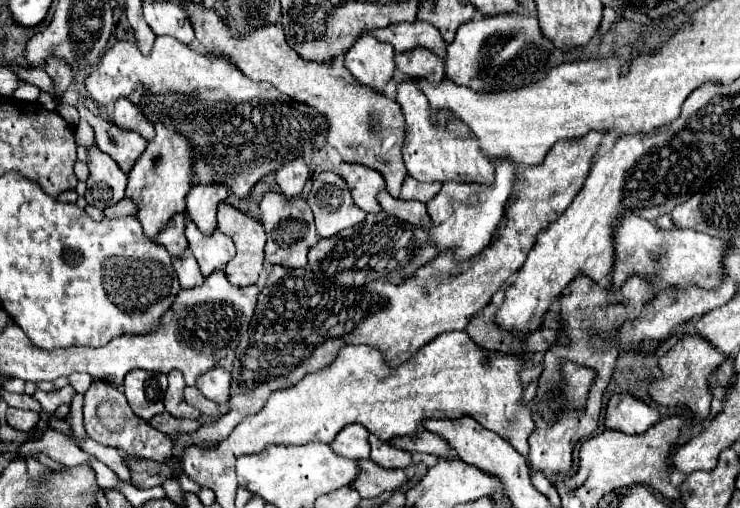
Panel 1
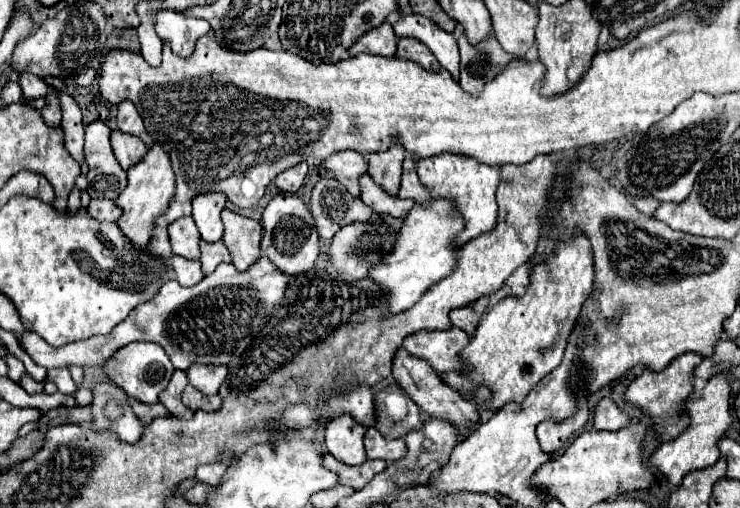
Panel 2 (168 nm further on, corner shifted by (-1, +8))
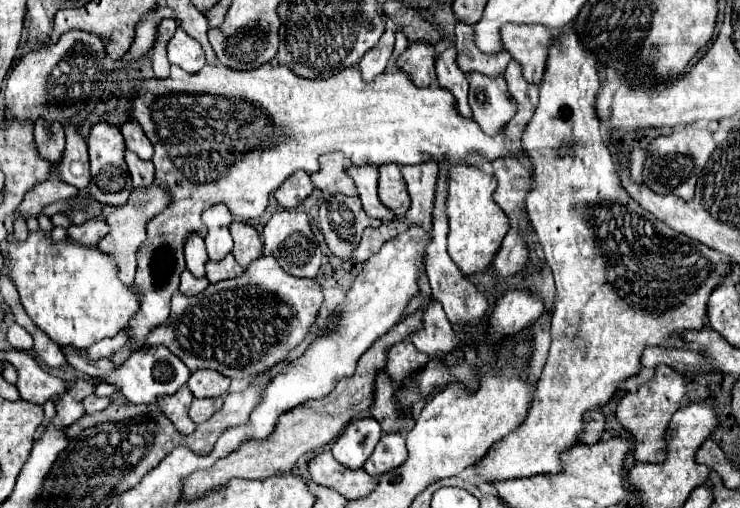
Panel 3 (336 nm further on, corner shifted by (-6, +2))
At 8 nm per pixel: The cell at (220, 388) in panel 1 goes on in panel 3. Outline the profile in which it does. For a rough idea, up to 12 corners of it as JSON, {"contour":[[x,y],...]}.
{"contour":[[198,369],[188,389],[198,397],[222,397],[230,379]]}

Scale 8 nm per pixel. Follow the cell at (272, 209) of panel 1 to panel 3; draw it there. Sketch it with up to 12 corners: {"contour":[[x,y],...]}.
{"contour":[[286,209],[262,231],[264,255],[314,279],[320,247],[306,213]]}

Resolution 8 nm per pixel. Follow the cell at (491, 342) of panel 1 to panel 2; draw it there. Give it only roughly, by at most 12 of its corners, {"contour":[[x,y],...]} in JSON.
{"contour":[[489,297],[451,313],[453,325],[473,337]]}

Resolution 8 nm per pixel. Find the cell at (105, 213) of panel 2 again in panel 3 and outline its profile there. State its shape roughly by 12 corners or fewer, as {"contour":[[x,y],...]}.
{"contour":[[106,221],[68,227],[68,239],[84,247],[96,245],[106,233]]}

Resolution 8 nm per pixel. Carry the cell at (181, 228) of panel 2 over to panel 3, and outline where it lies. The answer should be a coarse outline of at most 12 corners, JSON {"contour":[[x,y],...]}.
{"contour":[[190,235],[184,247],[186,269],[204,277],[204,239]]}

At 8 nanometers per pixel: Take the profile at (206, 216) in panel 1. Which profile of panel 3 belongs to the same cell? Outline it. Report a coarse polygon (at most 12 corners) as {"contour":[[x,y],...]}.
{"contour":[[222,205],[204,211],[204,239],[210,261],[232,251],[230,211]]}

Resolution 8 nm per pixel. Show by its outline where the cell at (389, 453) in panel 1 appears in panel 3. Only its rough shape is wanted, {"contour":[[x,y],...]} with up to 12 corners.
{"contour":[[382,435],[364,469],[382,475],[406,461],[406,439]]}

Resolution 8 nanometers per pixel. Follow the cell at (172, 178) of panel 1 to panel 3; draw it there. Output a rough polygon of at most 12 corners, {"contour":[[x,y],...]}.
{"contour":[[156,183],[132,191],[106,215],[108,235],[96,245],[118,263],[130,287],[146,223],[168,207]]}

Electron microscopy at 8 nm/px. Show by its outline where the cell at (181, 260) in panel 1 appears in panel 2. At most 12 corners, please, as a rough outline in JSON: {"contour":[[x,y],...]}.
{"contour":[[173,255],[171,267],[183,287],[203,279],[201,261]]}

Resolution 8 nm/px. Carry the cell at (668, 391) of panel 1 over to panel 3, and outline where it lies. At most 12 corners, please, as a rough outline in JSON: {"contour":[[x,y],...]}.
{"contour":[[668,365],[616,407],[636,463],[666,459],[666,423],[686,397]]}

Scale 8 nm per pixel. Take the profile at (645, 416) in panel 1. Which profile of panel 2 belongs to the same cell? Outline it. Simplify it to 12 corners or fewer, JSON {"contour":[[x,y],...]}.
{"contour":[[611,399],[595,409],[595,429],[619,431],[631,421]]}

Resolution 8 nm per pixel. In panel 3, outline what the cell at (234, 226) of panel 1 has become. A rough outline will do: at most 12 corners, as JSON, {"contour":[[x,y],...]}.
{"contour":[[232,221],[232,255],[244,269],[262,257],[262,239],[244,221]]}

